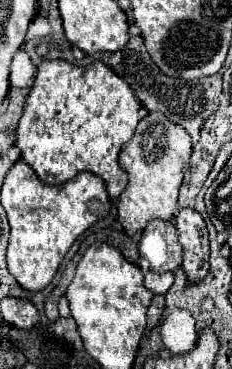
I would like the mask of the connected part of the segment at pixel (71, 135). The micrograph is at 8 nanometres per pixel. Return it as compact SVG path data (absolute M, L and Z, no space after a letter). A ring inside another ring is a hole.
M44 60L38 66L34 86L26 98L24 114L18 124L16 146L22 150L22 160L32 166L44 184L56 186L72 180L80 172L92 172L106 182L110 198L118 198L128 184L128 176L118 164L118 154L122 146L128 144L134 136L136 124L140 120L138 110L140 102L134 98L130 86L114 72L110 72L106 64L96 62L92 66L78 68L64 60Z

